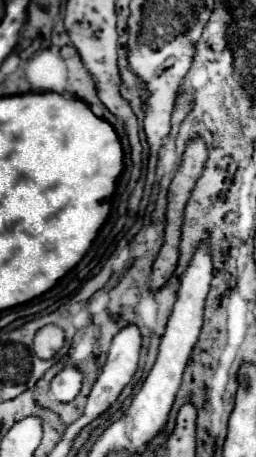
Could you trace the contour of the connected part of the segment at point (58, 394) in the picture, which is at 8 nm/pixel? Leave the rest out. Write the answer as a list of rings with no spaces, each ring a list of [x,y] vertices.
[[[64,367],[50,383],[54,397],[62,403],[72,401],[82,387],[82,373],[76,367]]]

